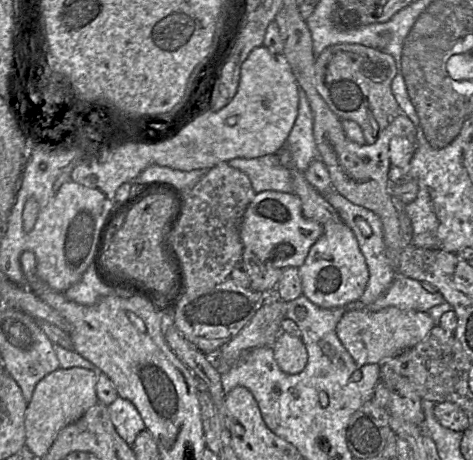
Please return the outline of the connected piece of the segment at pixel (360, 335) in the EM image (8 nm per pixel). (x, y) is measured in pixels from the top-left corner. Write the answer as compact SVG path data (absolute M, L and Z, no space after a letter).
M391 306L376 312L347 311L337 324L336 333L357 364L381 364L422 342L434 326L435 322L428 312Z

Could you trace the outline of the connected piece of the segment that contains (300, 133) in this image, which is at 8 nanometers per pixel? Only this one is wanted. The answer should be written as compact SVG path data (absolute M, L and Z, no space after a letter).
M299 86L299 105L295 123L286 142L293 166L304 173L310 163L319 159L313 135L313 113L304 90Z

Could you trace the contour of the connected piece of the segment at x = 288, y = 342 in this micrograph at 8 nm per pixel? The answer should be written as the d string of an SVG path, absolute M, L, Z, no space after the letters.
M281 332L271 347L274 359L285 373L298 374L306 367L308 353L300 337Z

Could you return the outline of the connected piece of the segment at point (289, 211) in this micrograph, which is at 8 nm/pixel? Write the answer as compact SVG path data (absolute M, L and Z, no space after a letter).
M263 191L246 208L239 232L244 249L249 249L266 265L285 269L303 265L323 230L322 224L303 216L301 200L294 193Z

